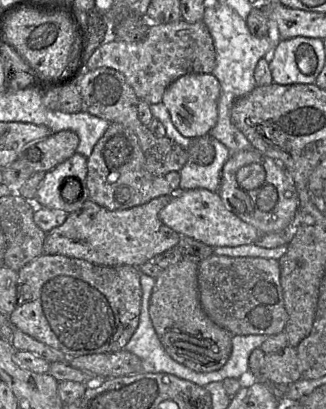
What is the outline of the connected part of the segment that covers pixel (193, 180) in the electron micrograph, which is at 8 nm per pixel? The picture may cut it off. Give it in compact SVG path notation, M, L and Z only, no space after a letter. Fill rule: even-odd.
M213 136L209 141L215 149L213 162L200 165L188 161L179 171L181 190L204 188L213 192L218 191L223 165L232 152Z

